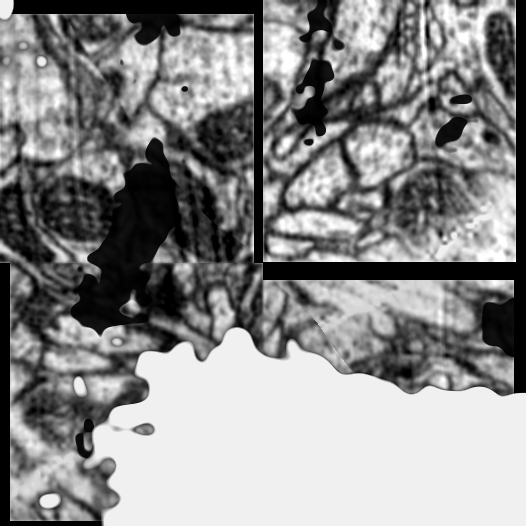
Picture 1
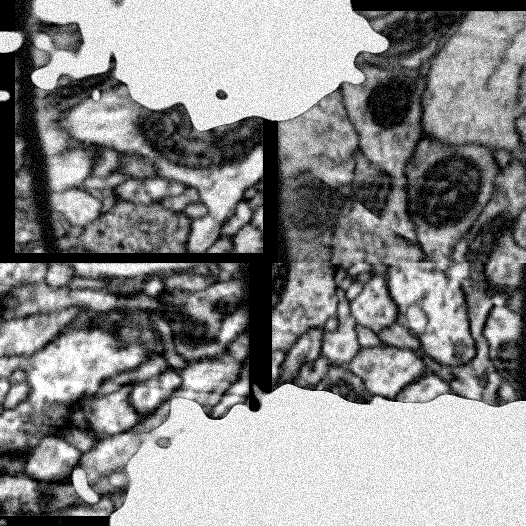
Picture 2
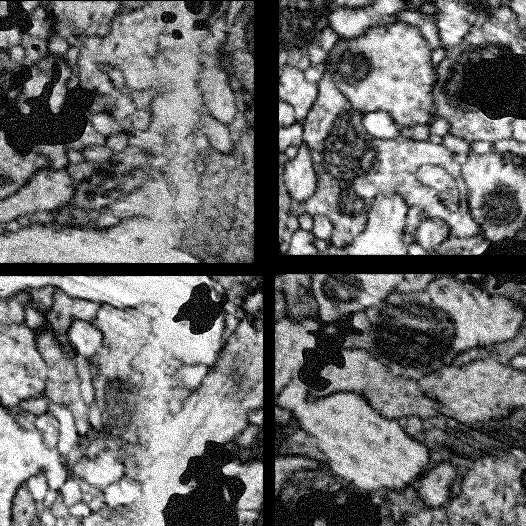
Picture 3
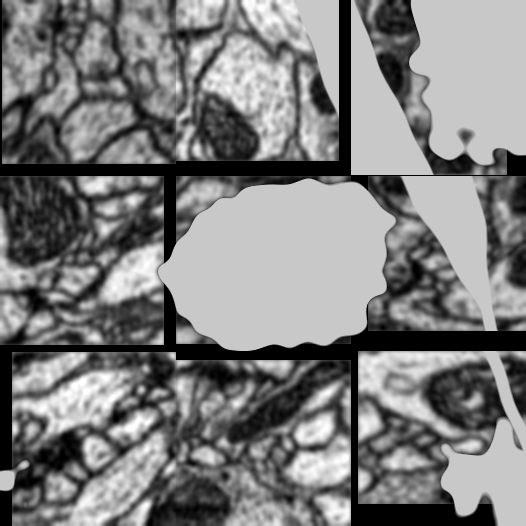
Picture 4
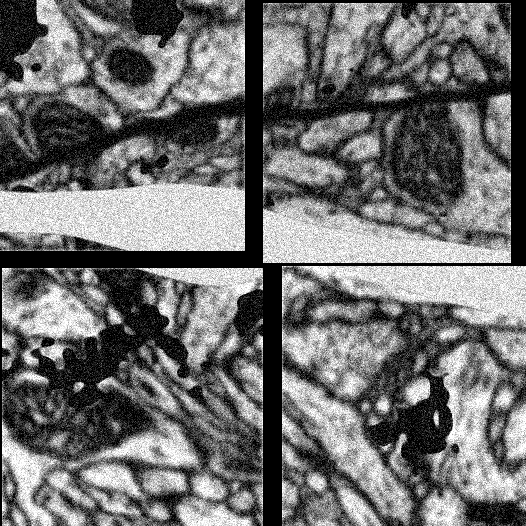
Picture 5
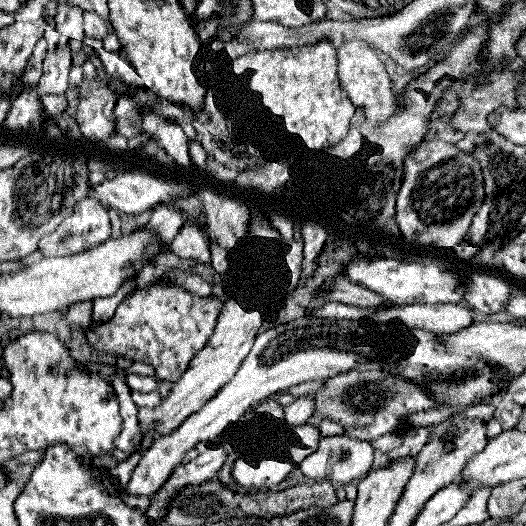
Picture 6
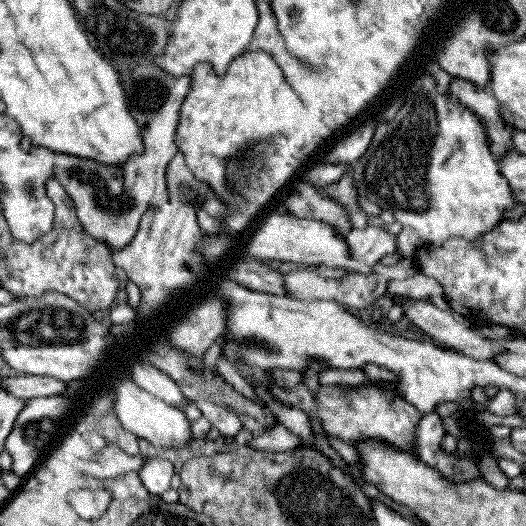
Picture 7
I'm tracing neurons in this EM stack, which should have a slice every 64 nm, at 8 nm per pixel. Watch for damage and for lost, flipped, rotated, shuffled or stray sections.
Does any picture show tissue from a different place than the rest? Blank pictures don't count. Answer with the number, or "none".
3

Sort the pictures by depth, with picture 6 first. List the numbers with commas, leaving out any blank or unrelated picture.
6, 1, 5, 2, 4, 7

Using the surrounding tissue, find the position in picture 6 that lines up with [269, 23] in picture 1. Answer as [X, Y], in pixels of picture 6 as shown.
[250, 58]

